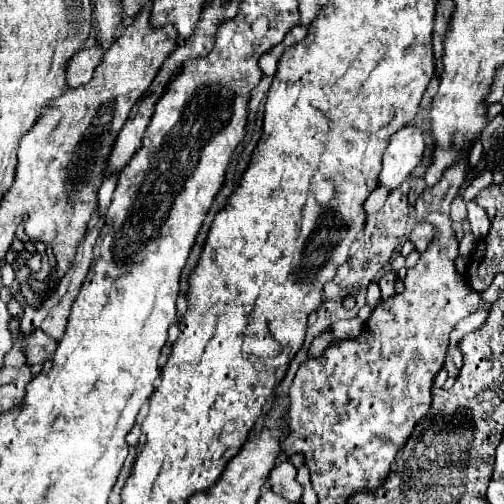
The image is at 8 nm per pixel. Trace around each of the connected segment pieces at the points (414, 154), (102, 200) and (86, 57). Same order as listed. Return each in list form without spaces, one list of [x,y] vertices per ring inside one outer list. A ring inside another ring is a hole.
[[[415,125],[399,129],[383,155],[383,169],[379,173],[379,185],[397,189],[403,179],[421,163],[425,151],[423,131]]]
[[[114,173],[103,181],[98,192],[99,213],[107,212],[107,209],[111,204],[113,192],[117,185],[118,177],[119,175]]]
[[[91,45],[89,49],[81,49],[67,63],[67,87],[75,89],[75,87],[91,81],[91,75],[95,71],[95,67],[99,65],[103,53],[105,53],[105,49],[97,49],[97,45]]]

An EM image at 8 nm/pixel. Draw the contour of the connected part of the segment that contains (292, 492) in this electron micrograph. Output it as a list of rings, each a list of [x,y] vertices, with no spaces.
[[[285,461],[281,465],[277,465],[271,471],[271,489],[275,493],[281,493],[283,497],[287,497],[293,503],[301,503],[301,495],[303,495],[303,485],[297,483],[295,479],[297,469],[293,467],[291,461]]]

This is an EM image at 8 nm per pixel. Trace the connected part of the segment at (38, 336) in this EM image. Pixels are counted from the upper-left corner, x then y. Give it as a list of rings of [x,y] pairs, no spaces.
[[[37,329],[33,335],[29,335],[27,339],[27,363],[29,365],[43,365],[45,361],[49,361],[57,349],[57,339],[45,335],[41,329]]]

